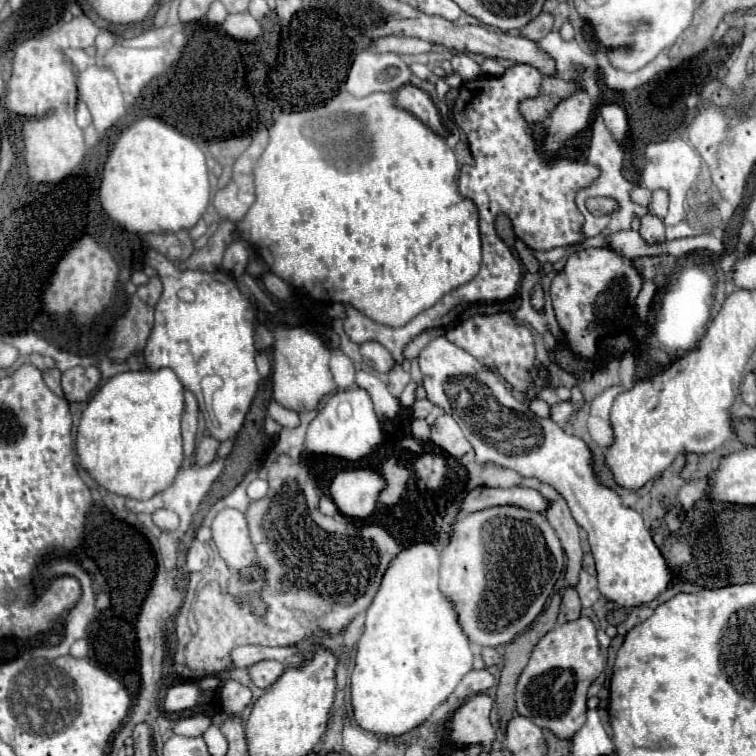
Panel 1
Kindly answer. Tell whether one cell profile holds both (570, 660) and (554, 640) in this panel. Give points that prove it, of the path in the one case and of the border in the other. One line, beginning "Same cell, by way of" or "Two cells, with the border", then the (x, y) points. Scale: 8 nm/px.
Same cell, by way of (562, 651)

